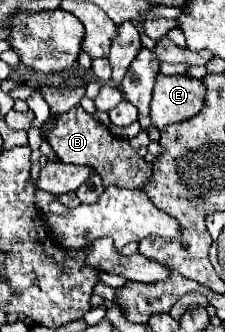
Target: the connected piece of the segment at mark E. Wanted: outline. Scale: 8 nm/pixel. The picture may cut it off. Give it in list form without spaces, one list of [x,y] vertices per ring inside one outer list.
[[[163,75],[155,77],[155,91],[151,103],[151,119],[157,129],[171,123],[191,119],[205,105],[205,85],[191,75]]]

